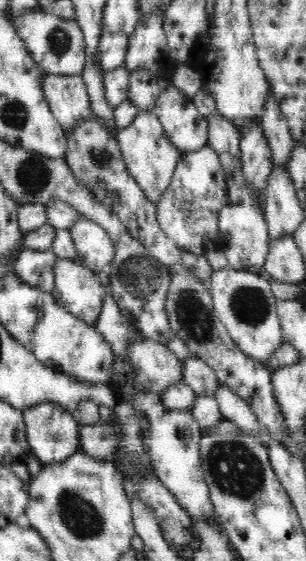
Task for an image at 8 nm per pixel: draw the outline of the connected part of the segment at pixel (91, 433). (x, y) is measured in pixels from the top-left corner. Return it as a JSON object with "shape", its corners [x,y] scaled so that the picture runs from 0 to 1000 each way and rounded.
{"shape":[[[386,752],[346,759],[333,756],[317,756],[314,759],[275,758],[258,761],[258,800],[275,807],[284,807],[294,815],[307,818],[330,818],[333,822],[366,824],[366,807],[379,802],[379,774],[392,768],[386,763],[392,758]]]}

